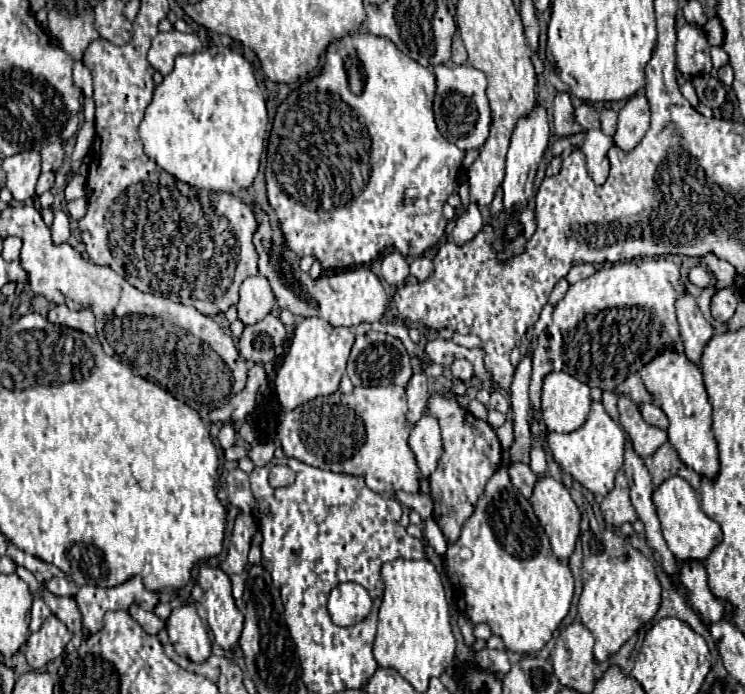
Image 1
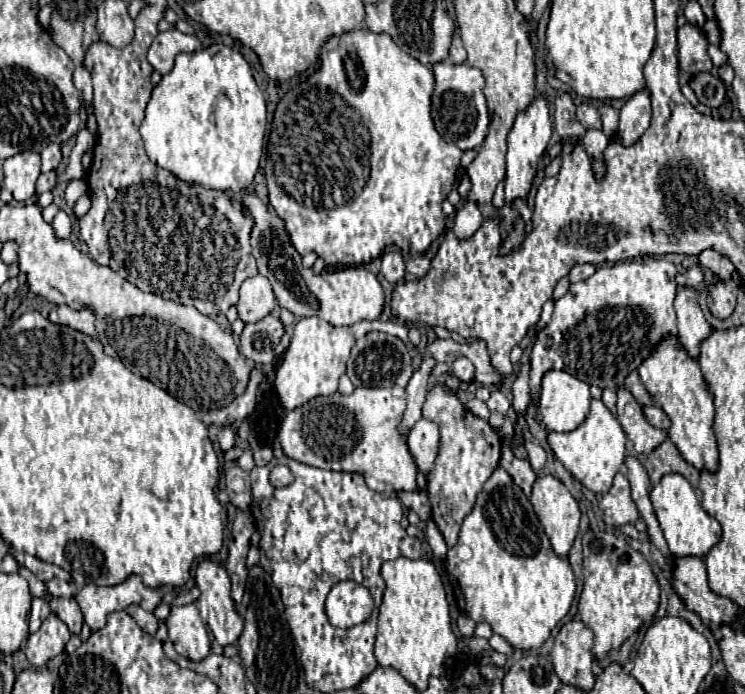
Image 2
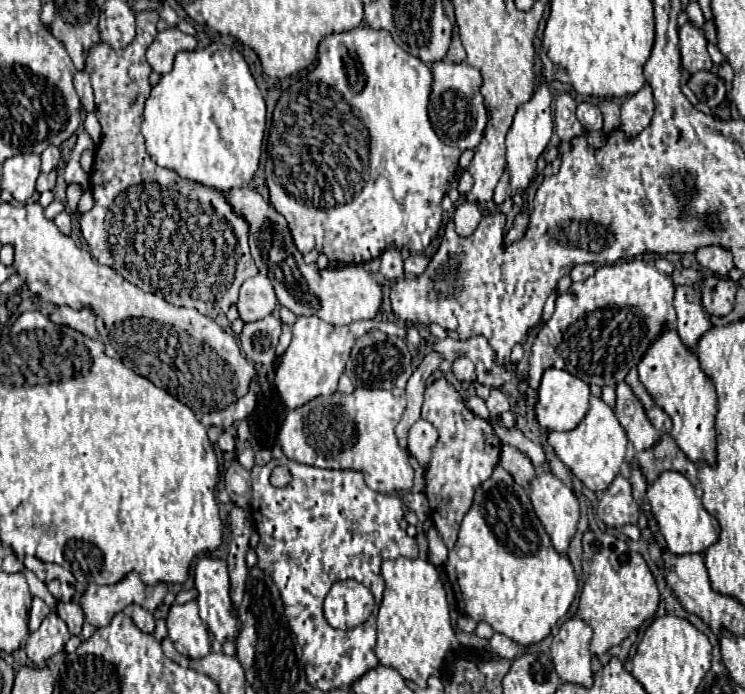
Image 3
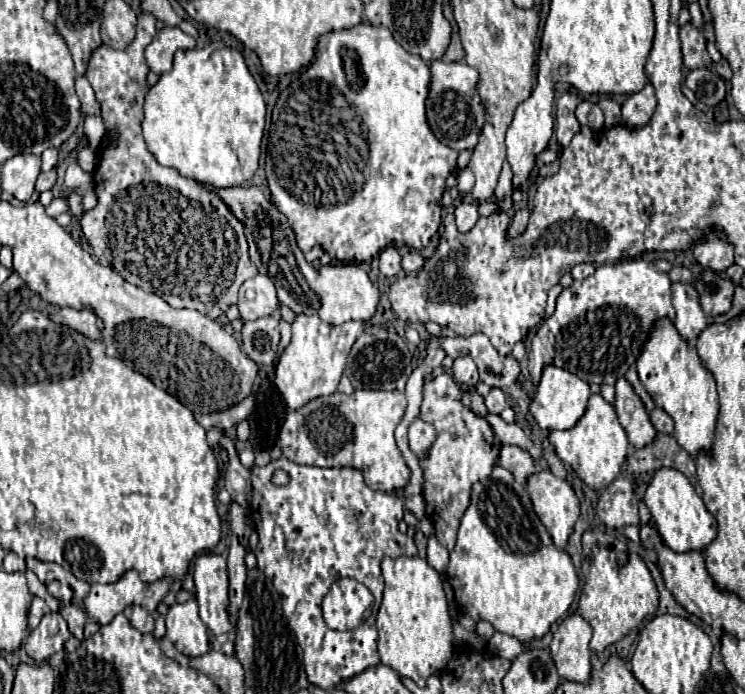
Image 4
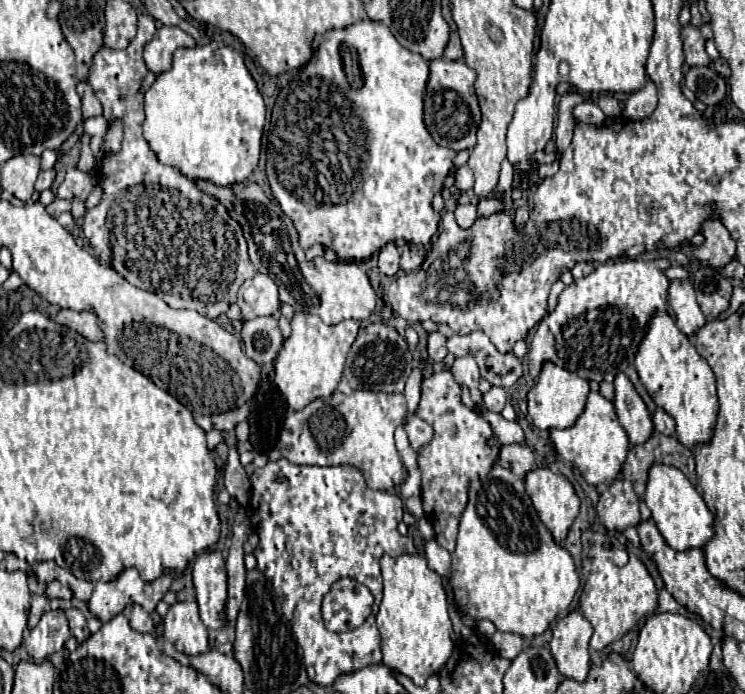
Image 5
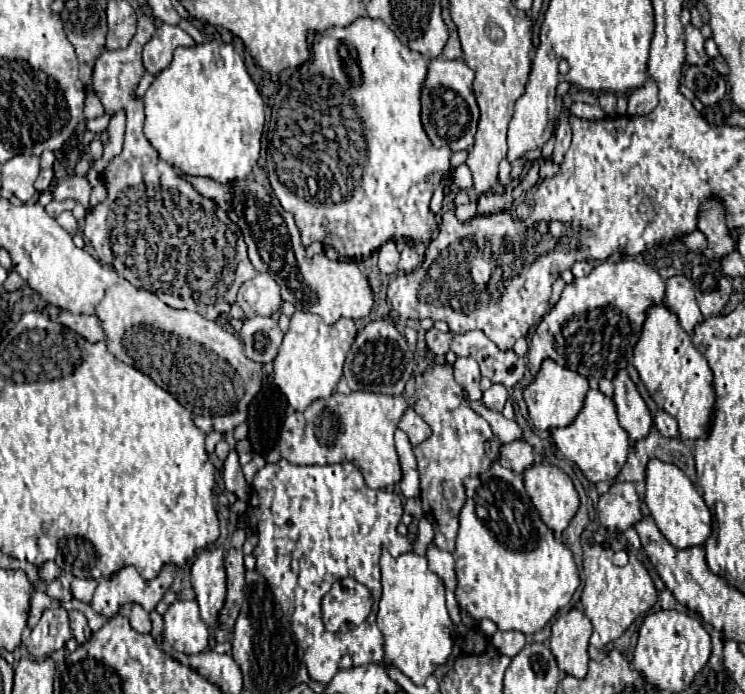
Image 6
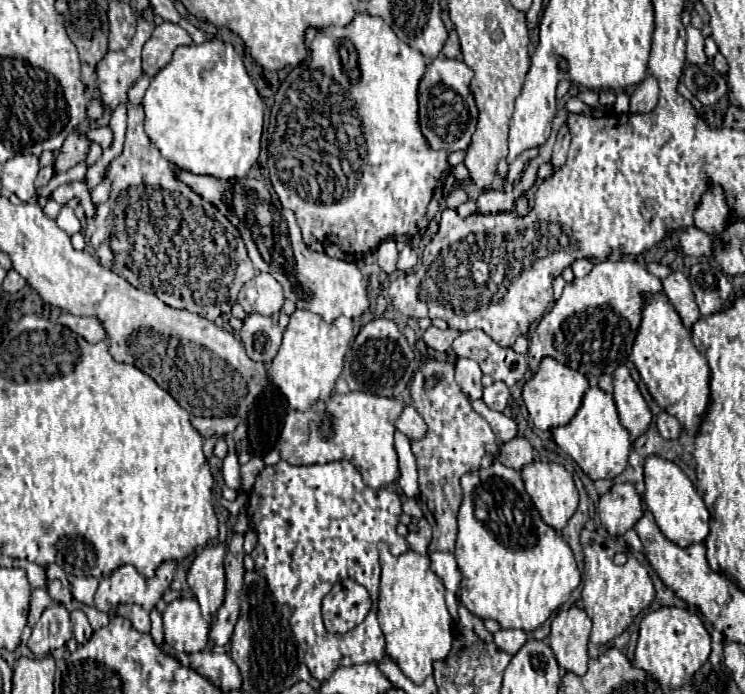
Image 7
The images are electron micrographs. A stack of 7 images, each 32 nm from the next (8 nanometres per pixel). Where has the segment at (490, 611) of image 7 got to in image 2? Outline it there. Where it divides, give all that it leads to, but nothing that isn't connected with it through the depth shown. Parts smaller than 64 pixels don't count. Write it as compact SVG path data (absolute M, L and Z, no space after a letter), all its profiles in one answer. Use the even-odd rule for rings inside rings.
M500 466L484 484L474 510L466 516L456 546L448 548L446 572L460 600L460 610L474 622L488 622L494 634L506 638L514 650L540 648L550 638L556 624L568 614L576 592L576 582L568 560L554 554L530 500L524 496L524 492L520 492L520 488L516 488L516 484L512 484L512 478ZM464 546L470 548L470 556L466 558L460 554L460 548Z

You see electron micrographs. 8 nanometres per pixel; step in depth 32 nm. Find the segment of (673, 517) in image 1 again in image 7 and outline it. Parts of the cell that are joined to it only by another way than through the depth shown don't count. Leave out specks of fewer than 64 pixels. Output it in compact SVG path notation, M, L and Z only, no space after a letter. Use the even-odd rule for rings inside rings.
M650 456L644 464L644 478L646 478L646 492L644 502L648 510L654 514L654 520L662 534L674 542L680 548L686 548L690 544L700 544L710 534L710 512L702 500L702 496L696 492L690 478L668 460L662 460L658 456Z

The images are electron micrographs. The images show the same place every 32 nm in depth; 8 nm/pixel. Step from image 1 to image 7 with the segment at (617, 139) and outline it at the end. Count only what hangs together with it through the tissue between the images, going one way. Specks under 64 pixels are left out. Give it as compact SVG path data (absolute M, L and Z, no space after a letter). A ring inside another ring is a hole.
M648 76L644 84L636 86L630 96L630 114L652 112L658 104L658 82L654 76Z

